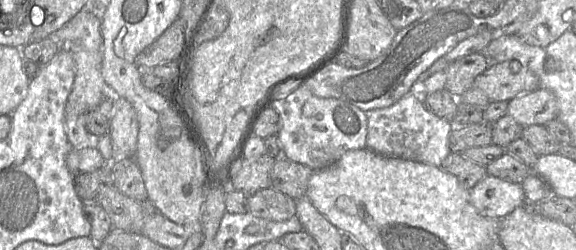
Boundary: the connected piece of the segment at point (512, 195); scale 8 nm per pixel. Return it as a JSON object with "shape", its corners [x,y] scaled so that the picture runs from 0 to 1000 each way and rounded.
{"shape":[[[844,704],[814,760],[816,808],[840,864],[870,876],[911,816],[905,732]]]}

